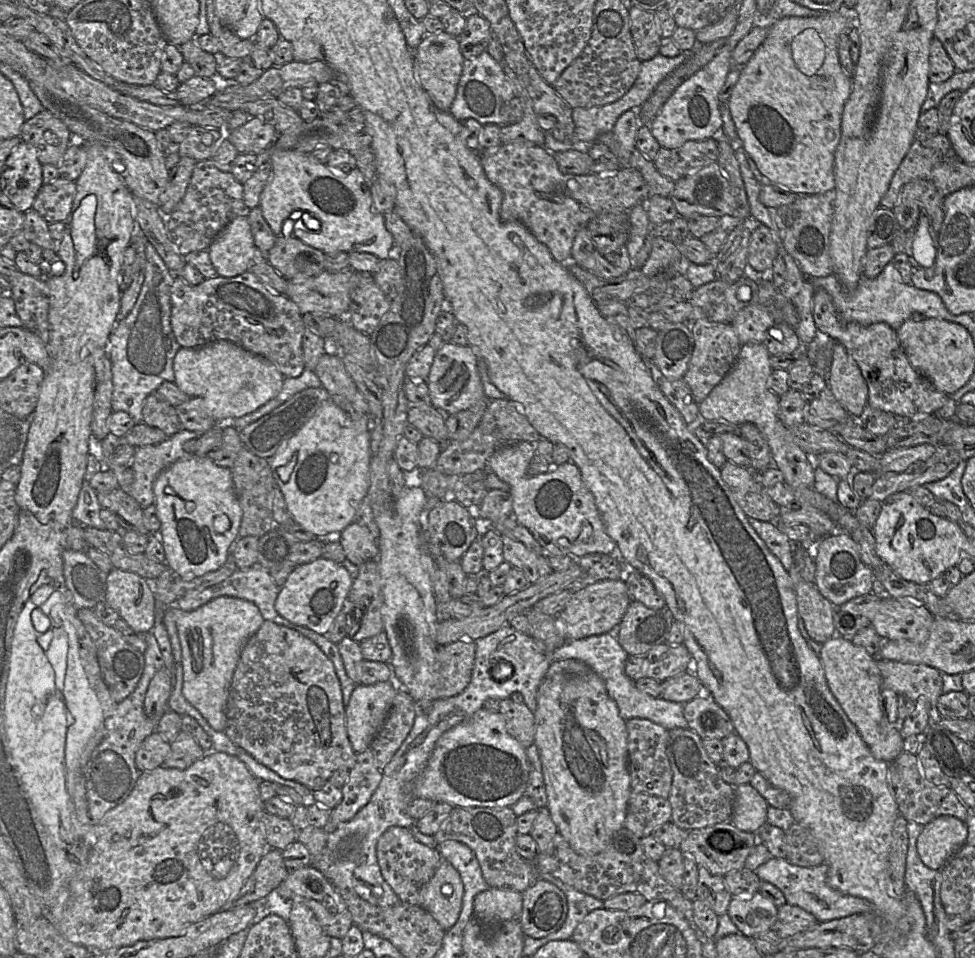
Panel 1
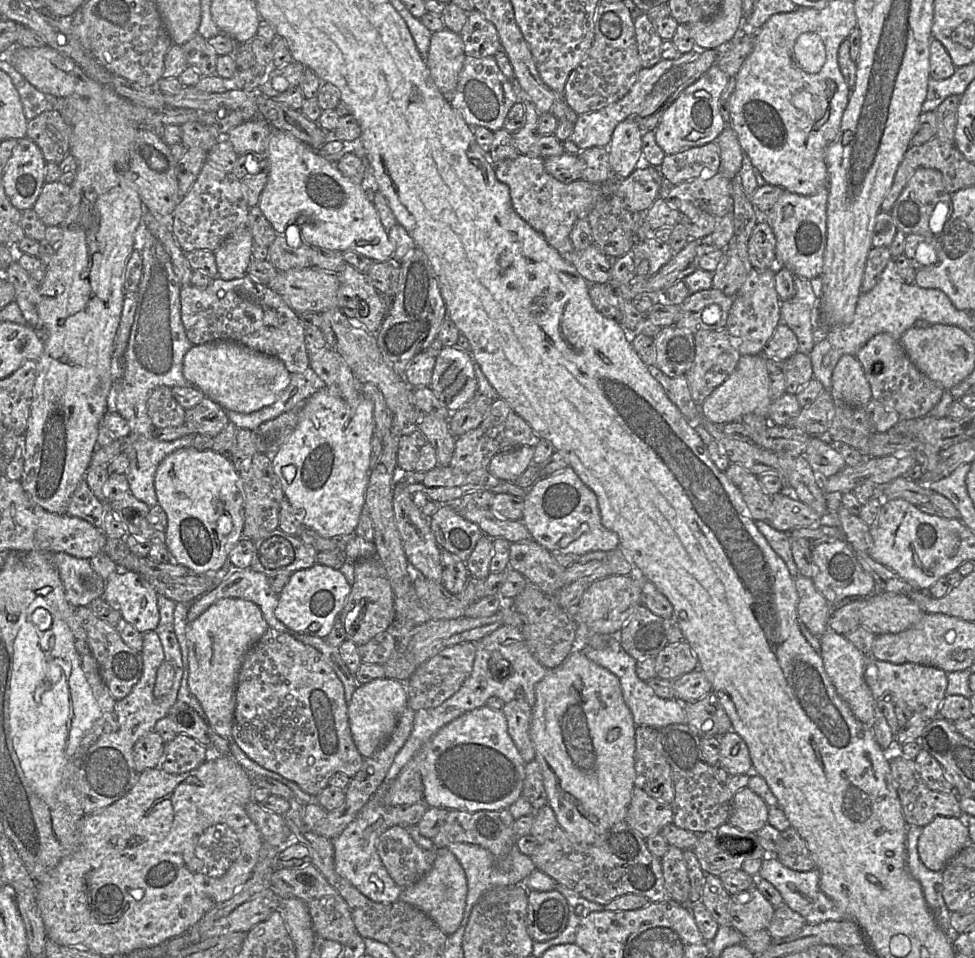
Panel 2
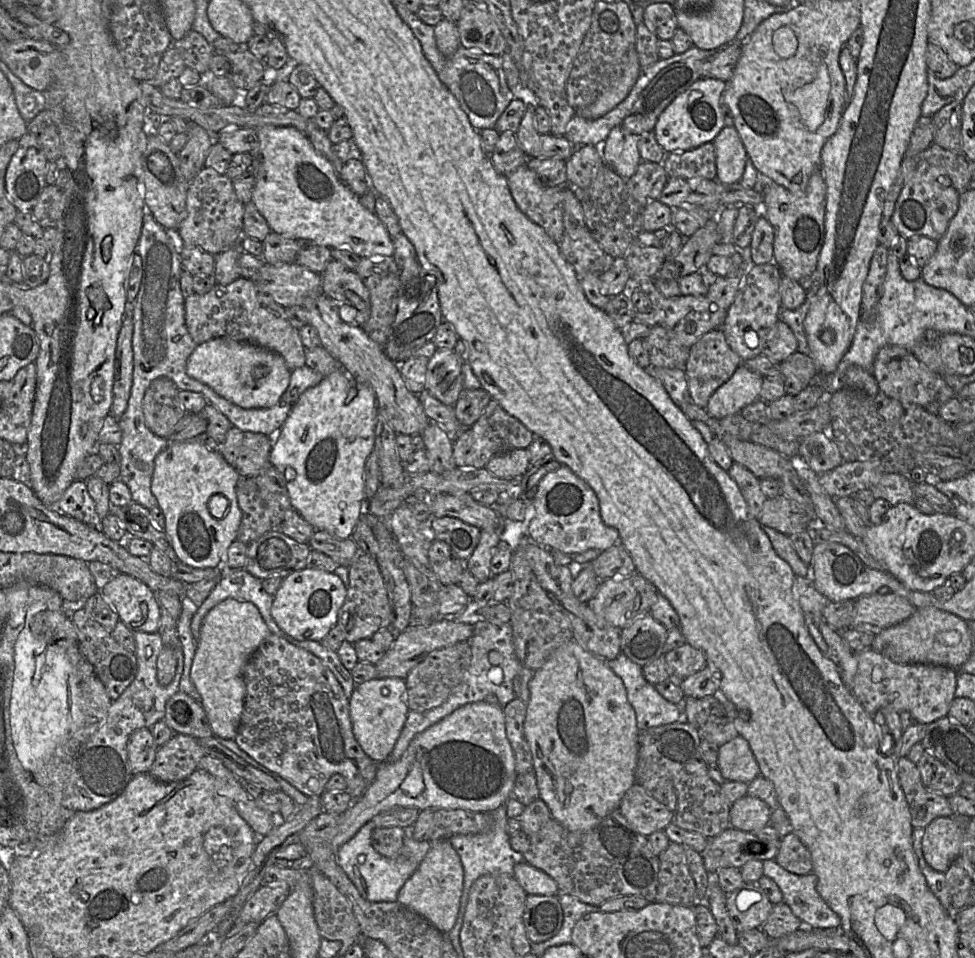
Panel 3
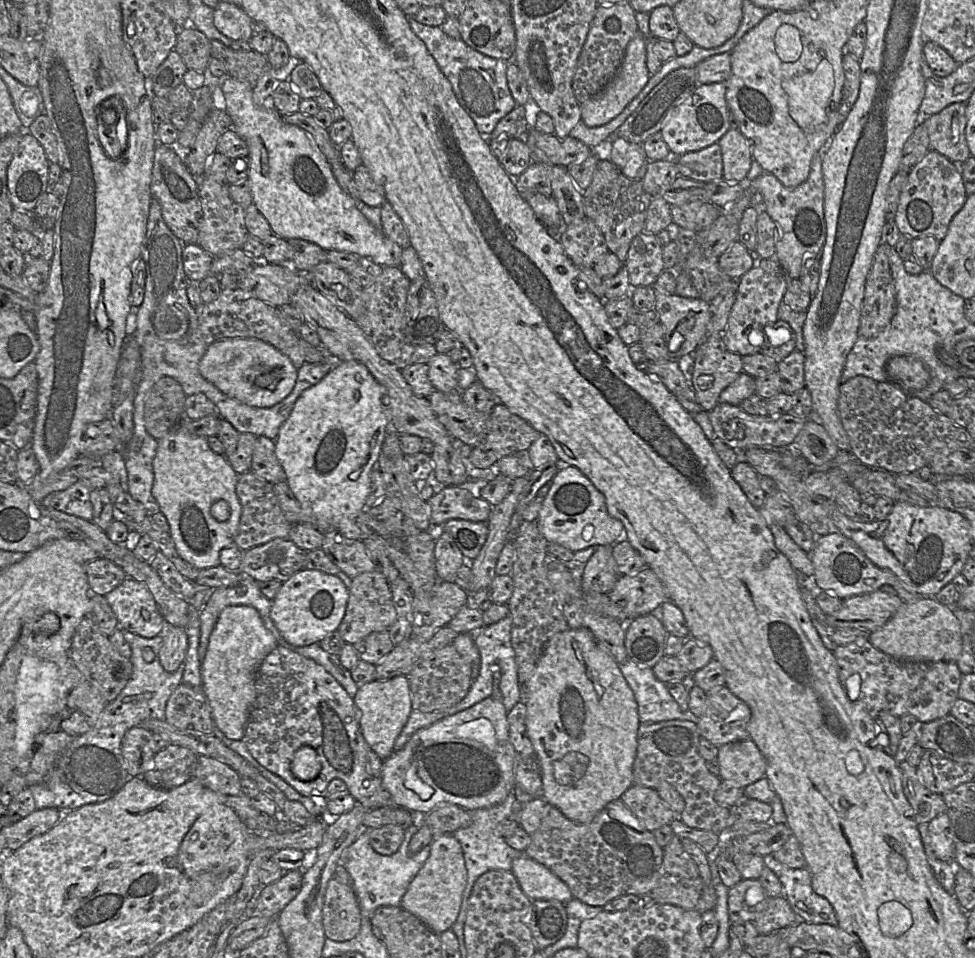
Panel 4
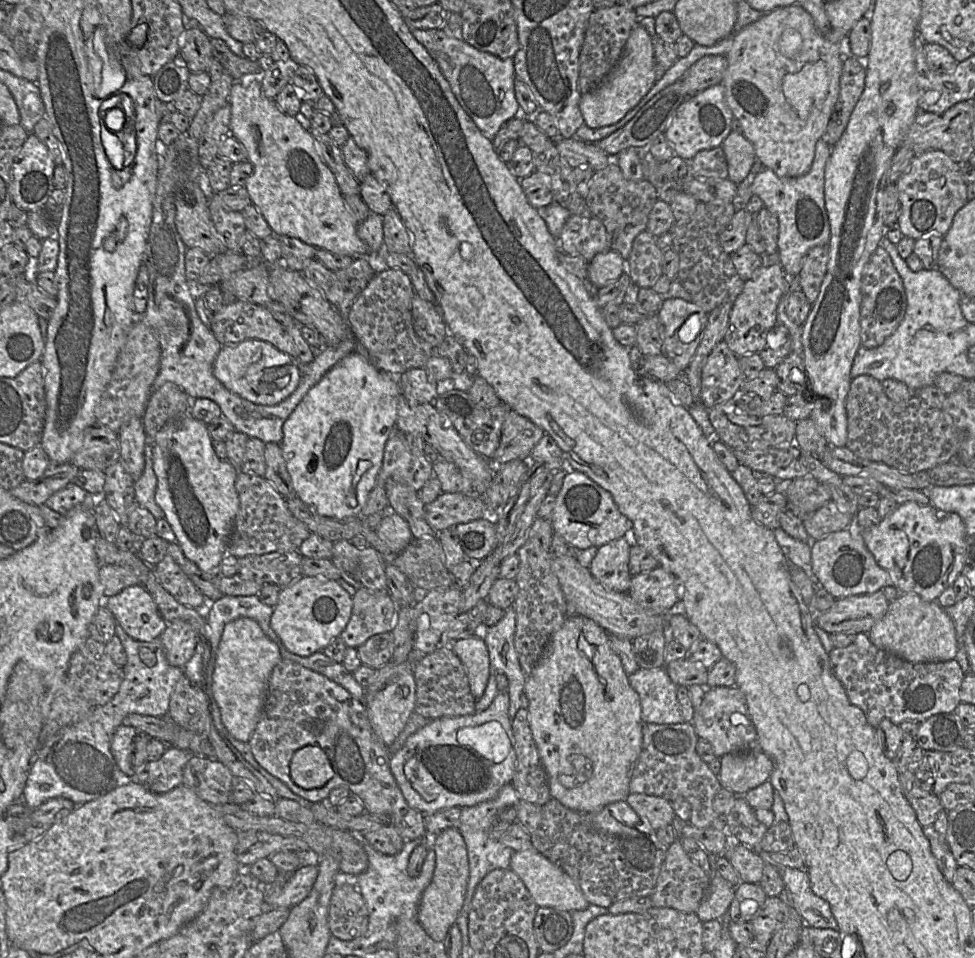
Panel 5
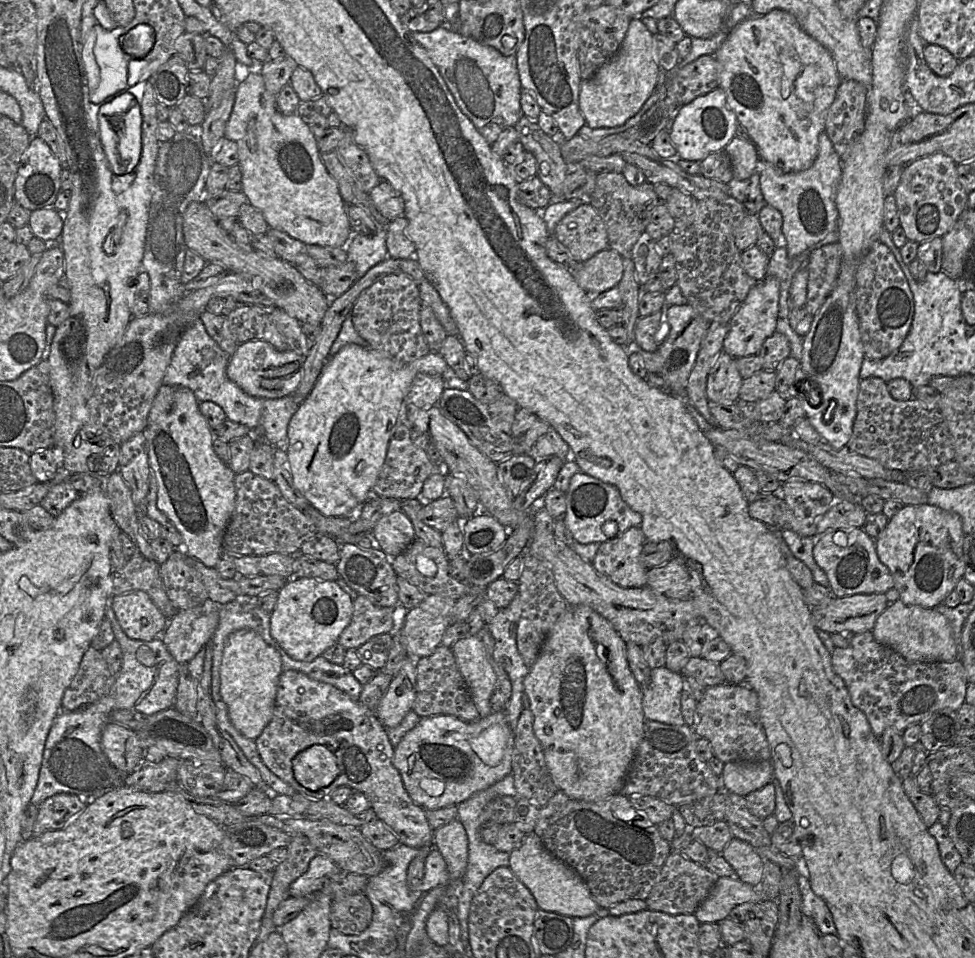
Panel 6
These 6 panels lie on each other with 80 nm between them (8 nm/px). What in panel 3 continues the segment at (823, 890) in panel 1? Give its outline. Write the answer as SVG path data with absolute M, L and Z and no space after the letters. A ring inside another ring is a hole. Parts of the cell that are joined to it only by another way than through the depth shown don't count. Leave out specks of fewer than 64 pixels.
M774 859L762 862L763 875L775 881L783 902L805 927L840 928L840 917L816 891L817 877L813 872L799 875L785 870Z

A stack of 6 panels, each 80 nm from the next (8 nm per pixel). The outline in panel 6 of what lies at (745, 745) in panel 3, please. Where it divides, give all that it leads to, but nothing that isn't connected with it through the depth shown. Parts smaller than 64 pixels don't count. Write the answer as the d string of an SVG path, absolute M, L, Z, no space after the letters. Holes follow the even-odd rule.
M771 760L760 762L731 761L724 763L721 786L728 792L745 797L773 781Z

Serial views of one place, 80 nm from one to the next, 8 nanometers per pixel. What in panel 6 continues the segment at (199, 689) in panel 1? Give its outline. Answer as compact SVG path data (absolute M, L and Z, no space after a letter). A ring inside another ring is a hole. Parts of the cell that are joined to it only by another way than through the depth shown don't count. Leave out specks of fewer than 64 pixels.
M241 629L229 635L220 668L220 694L232 724L246 738L257 739L271 721L282 671L279 653L258 633Z

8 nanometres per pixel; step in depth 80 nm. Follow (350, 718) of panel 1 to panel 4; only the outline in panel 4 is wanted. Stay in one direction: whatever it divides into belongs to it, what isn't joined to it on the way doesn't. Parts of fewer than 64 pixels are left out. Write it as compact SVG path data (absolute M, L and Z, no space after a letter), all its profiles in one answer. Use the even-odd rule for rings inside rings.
M407 676L373 680L359 687L353 700L359 710L359 725L365 741L380 759L386 760L394 751L395 740L412 712Z

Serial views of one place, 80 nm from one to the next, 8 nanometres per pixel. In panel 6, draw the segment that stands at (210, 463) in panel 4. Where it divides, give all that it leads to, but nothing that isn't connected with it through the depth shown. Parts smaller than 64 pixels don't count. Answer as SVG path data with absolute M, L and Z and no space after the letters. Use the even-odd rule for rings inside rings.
M174 387L172 410L160 422L147 425L143 431L147 440L149 466L157 481L157 508L171 521L183 539L183 550L206 567L215 568L221 559L222 538L235 508L236 474L228 464L219 459L213 449L213 430L199 410L199 401L194 393L185 387Z

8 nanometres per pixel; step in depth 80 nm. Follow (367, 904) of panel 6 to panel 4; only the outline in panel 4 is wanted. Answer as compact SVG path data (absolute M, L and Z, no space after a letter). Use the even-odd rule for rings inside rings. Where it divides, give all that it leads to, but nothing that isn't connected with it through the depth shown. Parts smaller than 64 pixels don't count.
M331 879L325 892L322 921L325 936L337 942L350 941L360 932L362 914L352 886Z

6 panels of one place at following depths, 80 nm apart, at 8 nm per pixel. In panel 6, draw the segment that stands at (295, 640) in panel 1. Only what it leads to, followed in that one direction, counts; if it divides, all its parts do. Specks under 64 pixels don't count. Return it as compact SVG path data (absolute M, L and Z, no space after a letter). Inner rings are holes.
M295 670L282 671L277 686L272 719L260 736L255 739L255 742L264 764L296 792L314 800L321 800L327 798L337 787L348 786L353 791L362 792L367 797L370 809L373 810L375 816L397 835L400 843L413 848L432 845L434 830L426 818L426 810L411 799L399 771L392 763L394 747L388 739L387 729L382 725L375 712L369 710L359 700L353 700L342 690L311 679ZM315 744L324 745L334 753L339 774L330 785L318 791L311 791L300 785L295 779L292 760L299 752Z

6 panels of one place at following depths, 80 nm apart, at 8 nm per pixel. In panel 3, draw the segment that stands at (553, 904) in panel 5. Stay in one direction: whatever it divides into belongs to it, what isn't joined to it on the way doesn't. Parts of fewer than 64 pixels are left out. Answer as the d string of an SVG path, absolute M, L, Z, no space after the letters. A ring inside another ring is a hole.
M527 862L514 866L514 877L527 895L558 895L557 883L548 874Z

